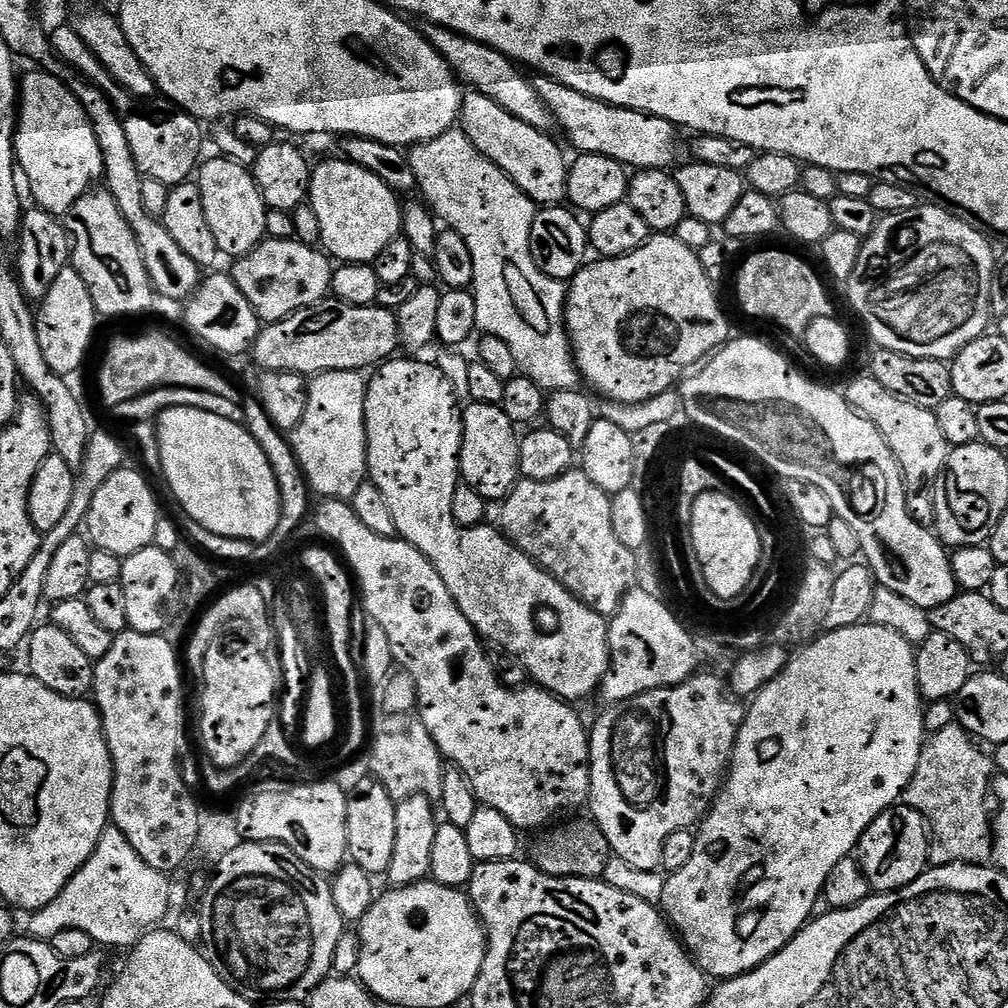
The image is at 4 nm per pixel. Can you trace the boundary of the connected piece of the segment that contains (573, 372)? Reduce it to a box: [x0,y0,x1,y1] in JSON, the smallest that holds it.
[406,126,582,393]

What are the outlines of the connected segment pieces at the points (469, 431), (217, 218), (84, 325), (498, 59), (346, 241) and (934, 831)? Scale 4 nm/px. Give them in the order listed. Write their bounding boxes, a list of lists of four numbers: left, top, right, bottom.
[[460,403,520,501],[198,154,270,258],[36,267,98,378],[422,23,557,133],[308,158,402,264],[902,722,994,868]]

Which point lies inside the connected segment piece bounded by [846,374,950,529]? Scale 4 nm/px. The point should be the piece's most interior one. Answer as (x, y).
(912, 432)

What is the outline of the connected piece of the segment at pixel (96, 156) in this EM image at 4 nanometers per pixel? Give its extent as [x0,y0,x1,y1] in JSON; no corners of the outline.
[16,70,104,218]

